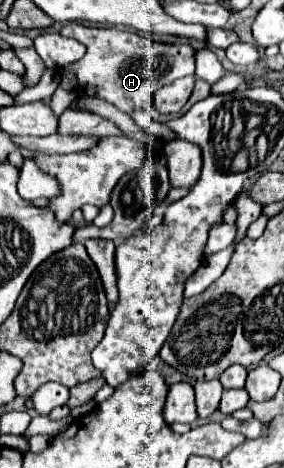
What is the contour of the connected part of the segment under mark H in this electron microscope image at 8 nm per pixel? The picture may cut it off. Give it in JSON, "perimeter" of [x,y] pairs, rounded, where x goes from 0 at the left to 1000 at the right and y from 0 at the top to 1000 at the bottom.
{"perimeter":[[[239,49],[218,58],[211,75],[254,79],[303,96],[303,118],[246,143],[225,143],[225,152],[261,152],[282,186],[338,186],[352,212],[408,224],[437,241],[521,233],[549,190],[620,173],[627,165],[683,160],[683,105],[655,92],[556,92],[514,75],[401,58],[338,62],[282,49]]]}

